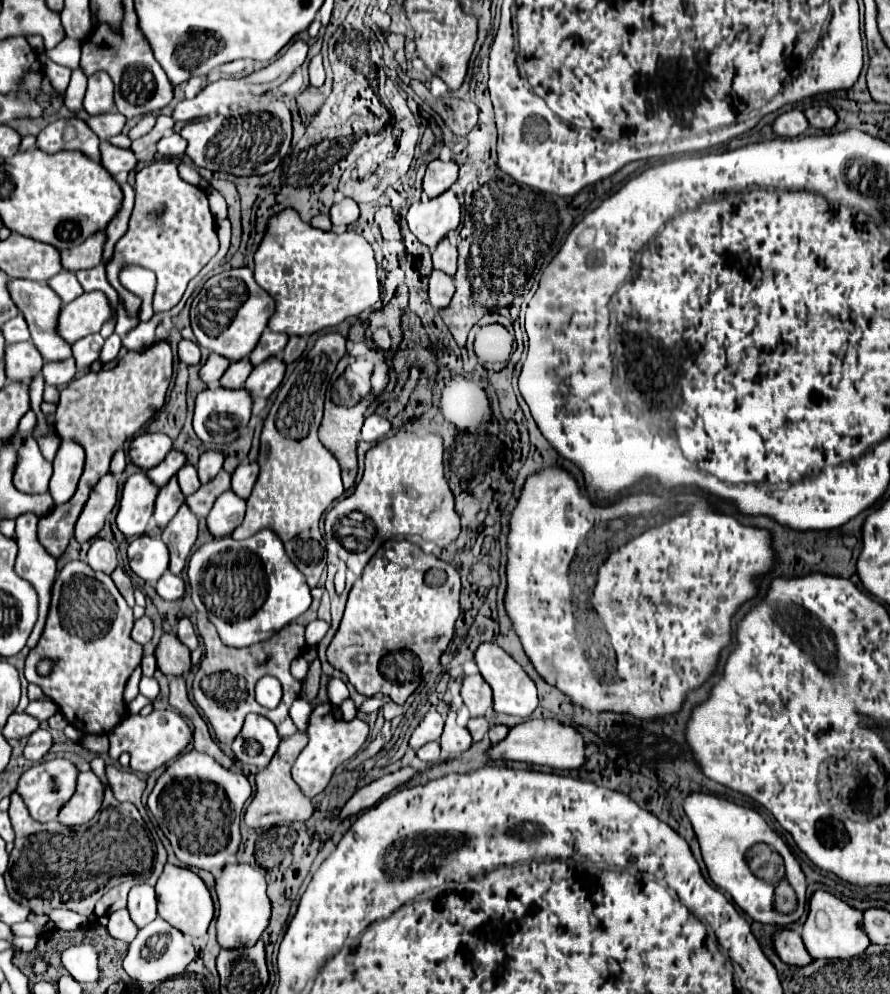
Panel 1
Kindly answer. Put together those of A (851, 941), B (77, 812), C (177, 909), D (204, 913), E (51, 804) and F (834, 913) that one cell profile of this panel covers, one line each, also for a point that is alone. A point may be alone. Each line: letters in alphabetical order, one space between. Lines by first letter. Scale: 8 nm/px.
A F
B
C D
E

